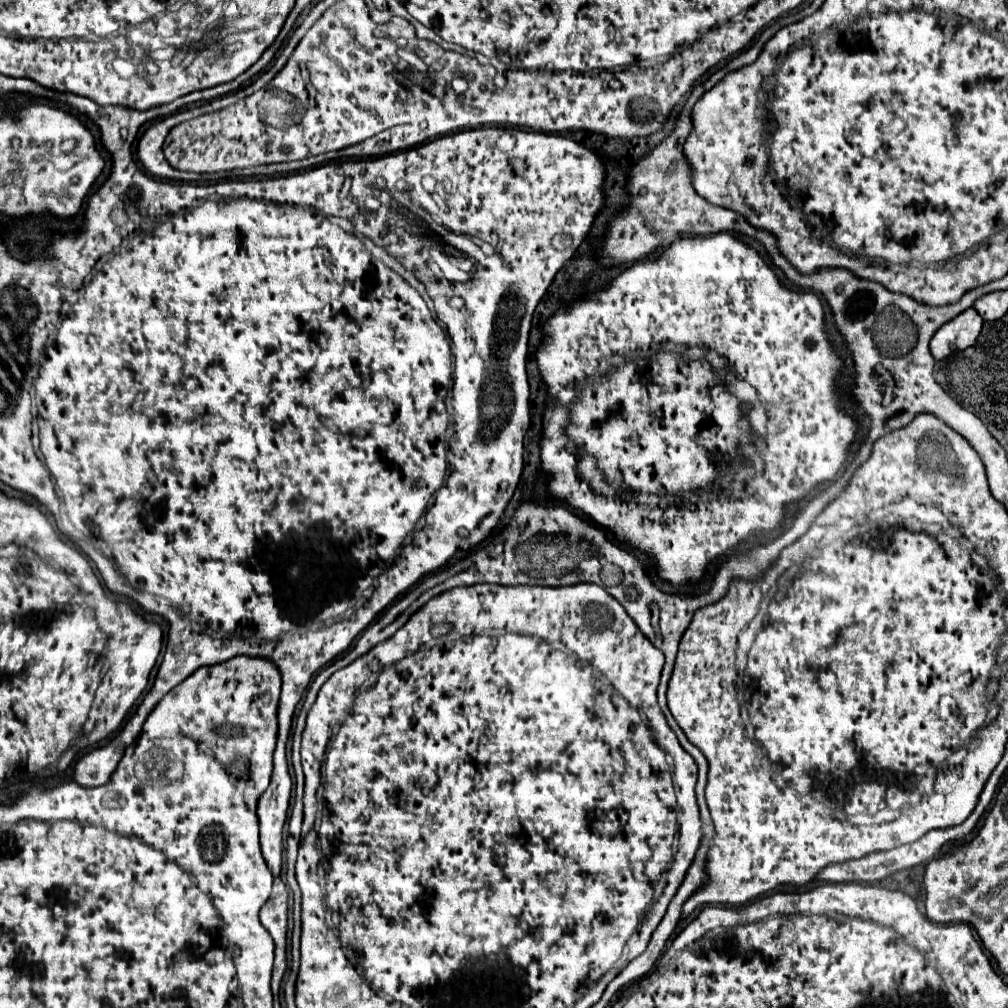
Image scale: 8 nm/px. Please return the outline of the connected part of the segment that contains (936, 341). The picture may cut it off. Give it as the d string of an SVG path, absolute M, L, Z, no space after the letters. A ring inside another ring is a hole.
M974 308L964 310L960 316L944 324L930 340L930 352L934 360L944 360L952 352L966 350L974 346L980 330L982 330L984 320L980 320L980 314L974 312Z

